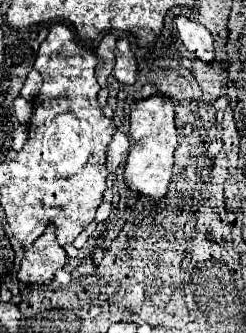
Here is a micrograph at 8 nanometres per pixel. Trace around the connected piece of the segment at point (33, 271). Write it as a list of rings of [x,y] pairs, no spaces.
[[[49,224],[49,228],[45,228],[43,236],[37,238],[33,248],[25,252],[17,278],[27,284],[33,284],[33,282],[49,284],[53,280],[55,270],[63,268],[65,262],[67,262],[67,254],[57,244],[55,228],[53,224]]]

